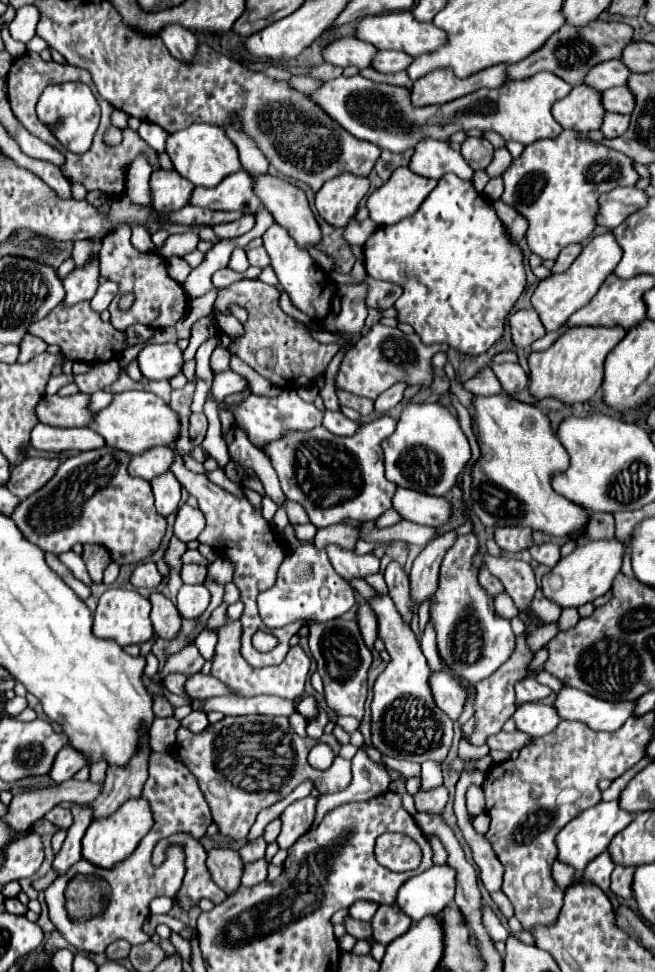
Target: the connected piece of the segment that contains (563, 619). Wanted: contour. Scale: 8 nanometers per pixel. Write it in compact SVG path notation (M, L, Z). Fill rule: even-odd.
M574 607L565 608L557 620L559 631L569 630L579 621L578 609Z

